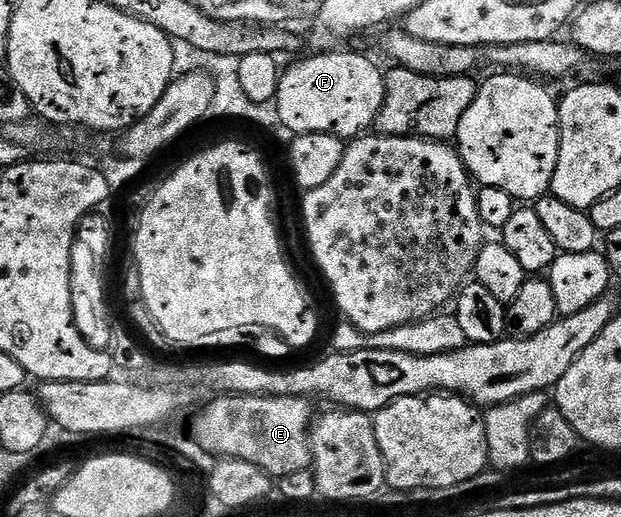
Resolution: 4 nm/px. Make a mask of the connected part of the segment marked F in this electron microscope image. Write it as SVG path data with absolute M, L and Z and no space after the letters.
M332 49L325 54L309 54L308 59L301 58L296 61L301 63L283 68L280 84L276 90L275 103L280 118L279 126L292 131L293 136L306 133L330 133L348 141L367 132L375 124L384 100L385 72L379 71L366 56L359 55L356 51L340 50Z

